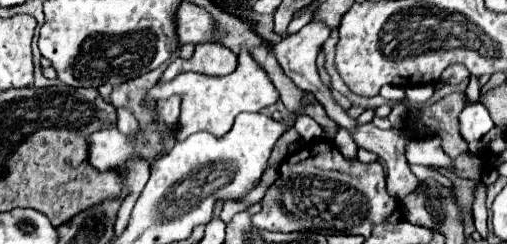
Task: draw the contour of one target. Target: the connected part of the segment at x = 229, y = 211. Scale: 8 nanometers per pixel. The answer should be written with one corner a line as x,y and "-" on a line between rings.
228,200
224,203
223,209
220,214
220,219
227,224
231,221
236,213
247,210
247,208
250,206
250,203
245,204
237,201

